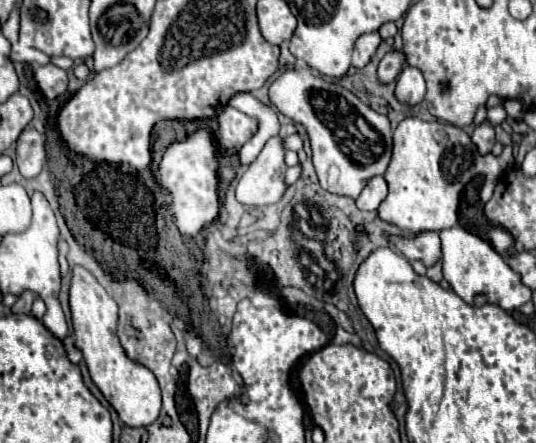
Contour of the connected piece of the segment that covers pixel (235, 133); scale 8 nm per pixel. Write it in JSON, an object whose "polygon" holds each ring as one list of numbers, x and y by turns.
{"polygon":[[233,107,223,109,223,113,219,115,219,129,217,129,217,141,223,151,237,153,243,141,251,137,251,133,255,133,255,119,247,117,245,113]]}

